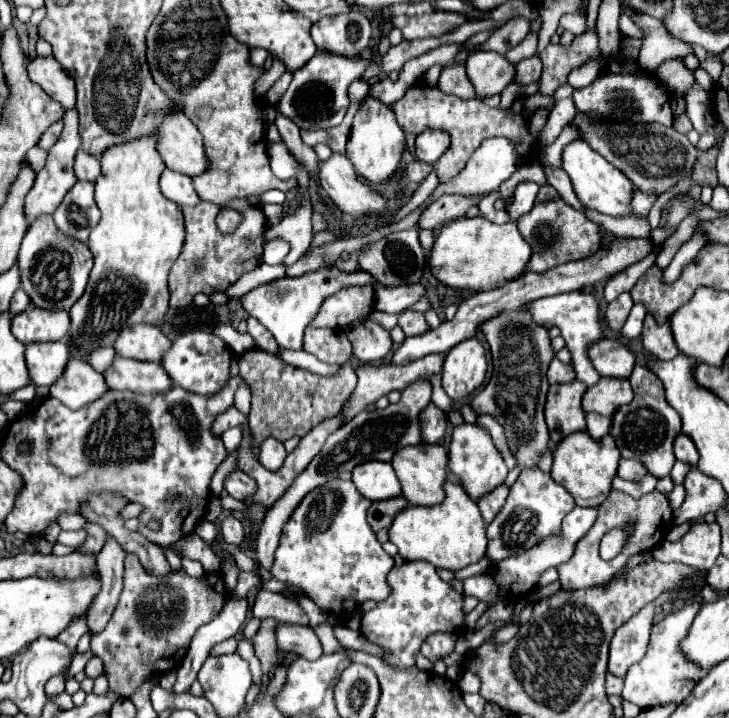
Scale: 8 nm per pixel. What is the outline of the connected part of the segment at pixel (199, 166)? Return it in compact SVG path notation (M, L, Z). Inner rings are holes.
M169 114L157 128L159 152L169 170L181 172L189 178L207 172L211 162L203 148L203 138L185 114Z

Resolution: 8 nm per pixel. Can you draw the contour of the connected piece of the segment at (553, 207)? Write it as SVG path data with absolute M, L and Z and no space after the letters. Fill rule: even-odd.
M547 200L547 202L535 204L533 210L517 222L517 226L521 228L521 236L525 236L525 240L529 240L529 246L533 248L533 256L525 266L525 272L541 274L559 264L589 258L601 246L599 226L591 222L583 212L571 208L563 200Z

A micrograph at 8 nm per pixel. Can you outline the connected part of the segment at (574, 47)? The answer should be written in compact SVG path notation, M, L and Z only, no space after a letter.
M595 28L583 36L577 36L567 50L549 50L547 46L541 54L541 94L553 94L561 84L567 82L571 70L583 66L589 60L597 60L599 56L599 36Z

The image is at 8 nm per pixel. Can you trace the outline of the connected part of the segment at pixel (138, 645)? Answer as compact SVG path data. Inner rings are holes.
M137 556L125 558L125 588L113 618L105 630L91 636L91 652L105 662L109 690L119 698L131 698L137 688L153 674L175 670L185 658L191 638L199 626L213 620L227 596L223 576L219 572L193 578L185 570L169 576L149 576Z

